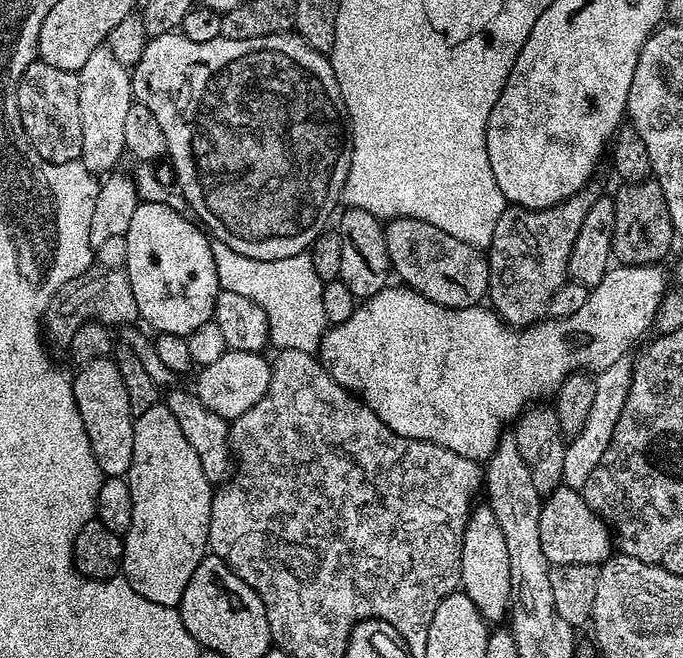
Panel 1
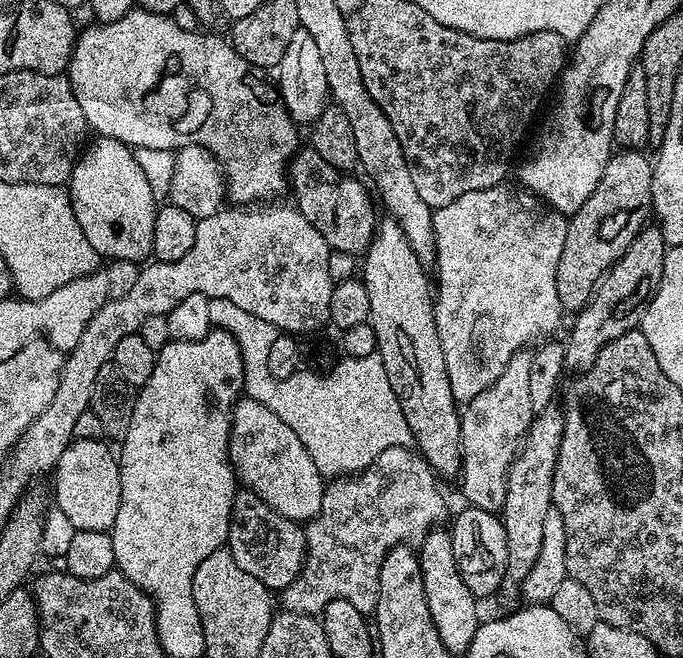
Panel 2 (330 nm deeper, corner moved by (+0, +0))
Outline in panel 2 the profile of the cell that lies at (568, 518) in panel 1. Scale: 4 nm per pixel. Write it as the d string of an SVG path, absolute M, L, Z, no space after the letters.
M464 506L464 509L451 517L452 549L454 562L458 562L458 574L462 574L462 582L477 598L492 596L501 591L504 583L504 571L508 565L506 550L506 530L504 521L495 512L487 512L481 508Z

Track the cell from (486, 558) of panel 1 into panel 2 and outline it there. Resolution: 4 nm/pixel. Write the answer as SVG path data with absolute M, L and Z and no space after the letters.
M391 218L375 225L368 251L362 256L362 279L366 294L370 294L370 314L368 315L374 338L376 352L385 364L386 375L393 386L394 395L402 408L403 417L410 426L412 444L415 451L424 457L426 463L437 477L460 475L460 414L461 409L450 390L450 380L446 378L445 359L442 358L442 342L438 342L436 329L436 306L434 292L430 287L430 276L424 265L410 250L410 242L402 234L402 226Z

